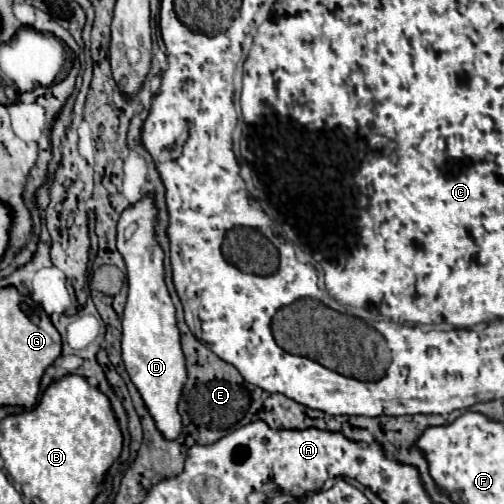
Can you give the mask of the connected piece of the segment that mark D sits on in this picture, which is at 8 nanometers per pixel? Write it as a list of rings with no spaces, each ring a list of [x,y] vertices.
[[[144,195],[138,203],[126,209],[118,221],[118,251],[128,269],[128,301],[122,313],[122,359],[162,435],[166,439],[176,439],[182,427],[176,403],[184,387],[186,363],[180,347],[174,305],[164,283],[164,251],[154,239],[154,225],[156,207],[152,195]]]

